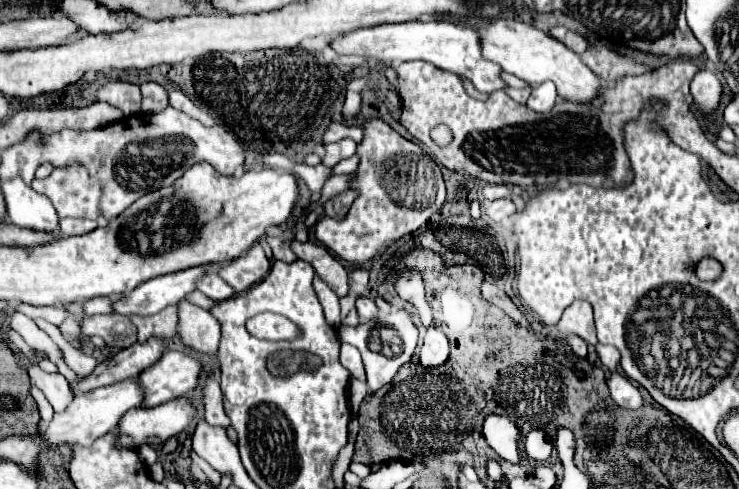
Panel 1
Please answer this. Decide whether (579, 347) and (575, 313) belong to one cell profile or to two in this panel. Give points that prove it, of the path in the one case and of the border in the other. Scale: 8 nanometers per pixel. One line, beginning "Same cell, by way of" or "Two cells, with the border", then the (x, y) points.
Two cells, with the border (564, 339), (566, 338), (566, 336), (569, 336), (569, 334), (576, 334), (578, 337), (581, 337), (588, 345)

